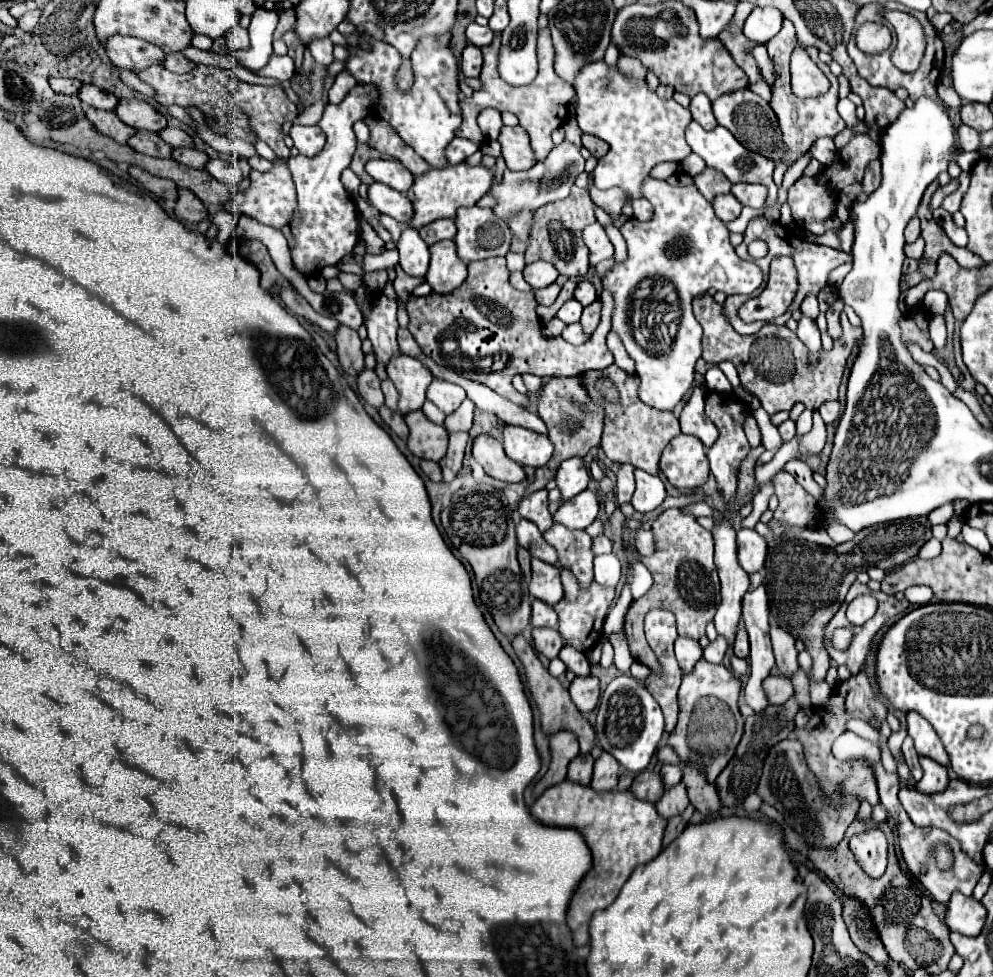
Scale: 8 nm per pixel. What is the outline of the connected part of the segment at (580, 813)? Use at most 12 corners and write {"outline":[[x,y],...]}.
{"outline":[[570,780],[530,814],[578,830],[592,868],[566,924],[590,940],[592,914],[614,902],[636,866],[660,854],[666,820],[632,792]]}

